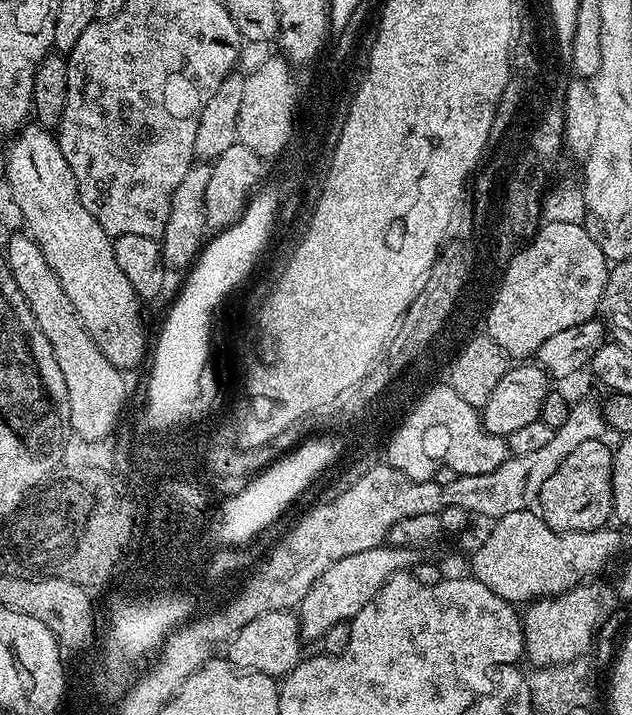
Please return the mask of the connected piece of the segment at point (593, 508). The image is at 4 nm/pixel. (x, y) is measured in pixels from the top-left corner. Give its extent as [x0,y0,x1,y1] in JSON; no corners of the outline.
[538,439,614,532]

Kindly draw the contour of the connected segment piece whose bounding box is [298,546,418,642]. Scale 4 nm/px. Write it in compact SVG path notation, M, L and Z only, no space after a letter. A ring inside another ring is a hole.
M381 546L374 550L361 550L359 554L349 554L346 558L338 558L314 586L302 598L298 606L298 615L300 617L300 634L305 641L316 640L323 641L326 630L338 622L347 620L351 622L376 596L376 591L389 580L391 576L396 575L401 570L408 570L416 564L418 555L417 549L412 546L402 548L393 548L391 546Z

